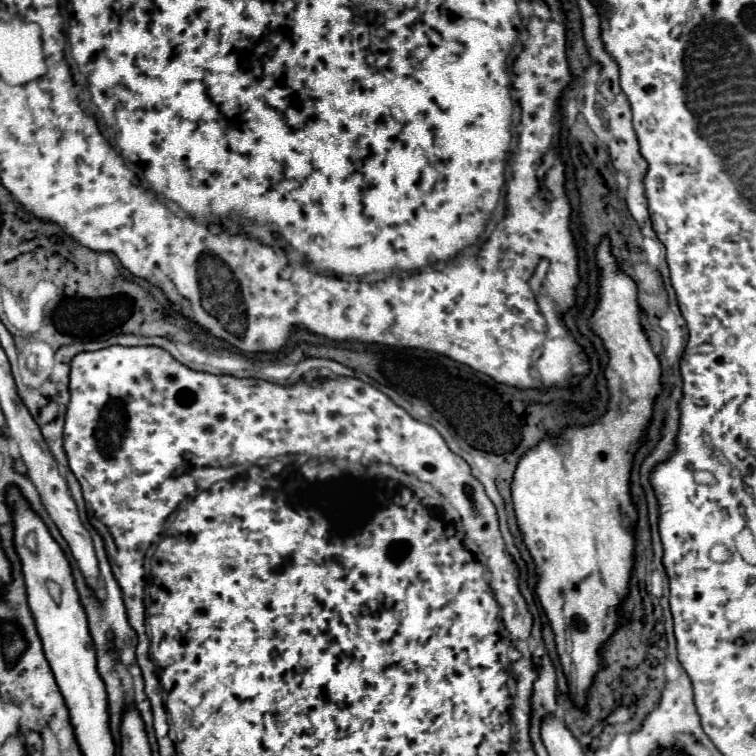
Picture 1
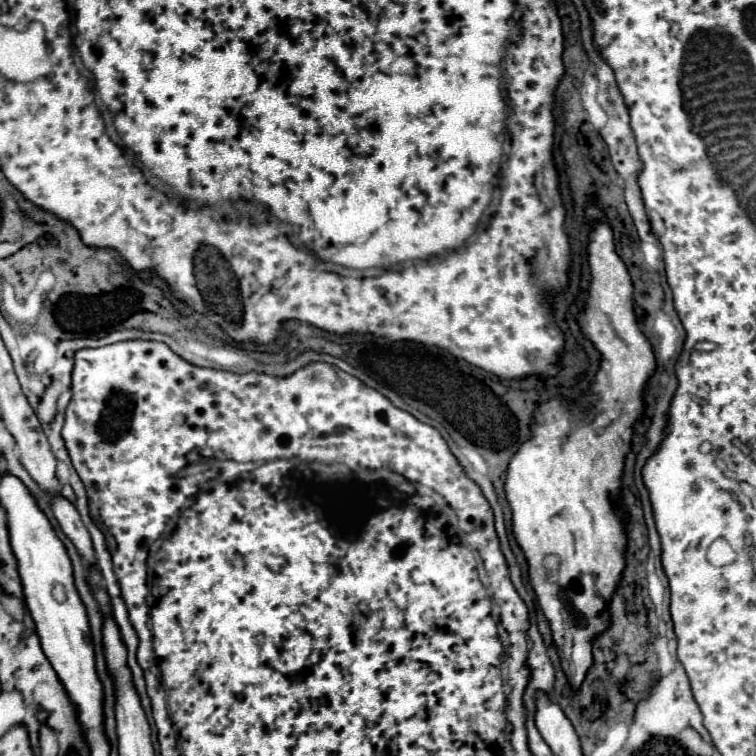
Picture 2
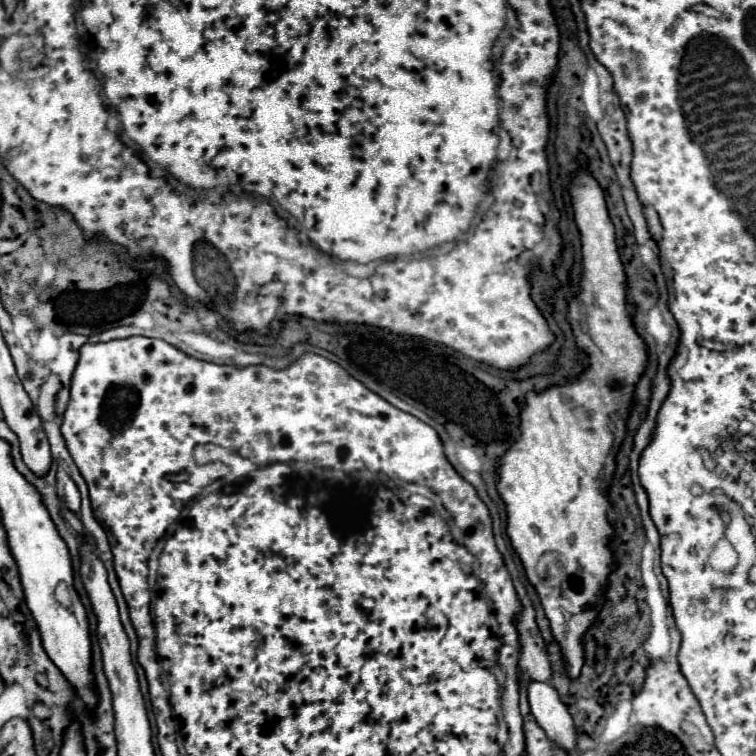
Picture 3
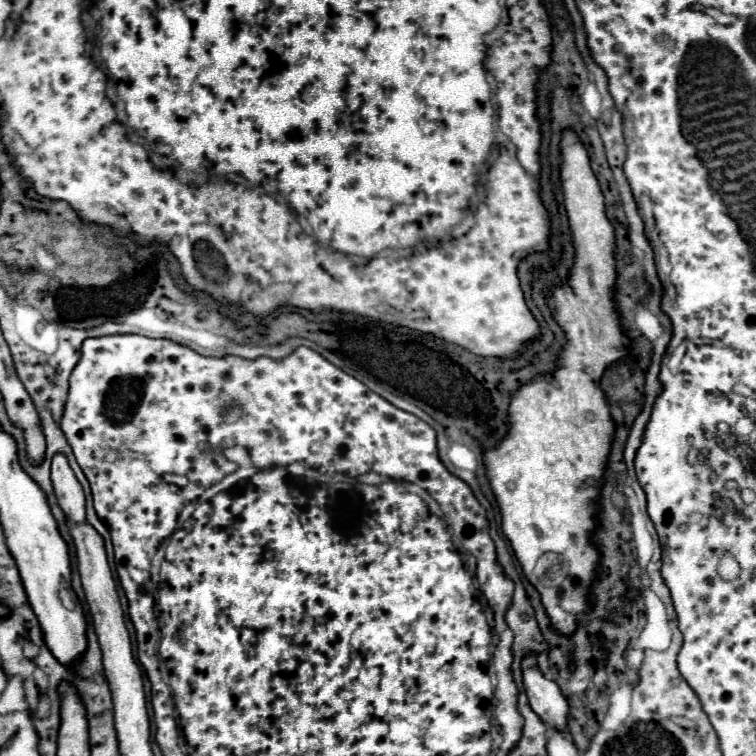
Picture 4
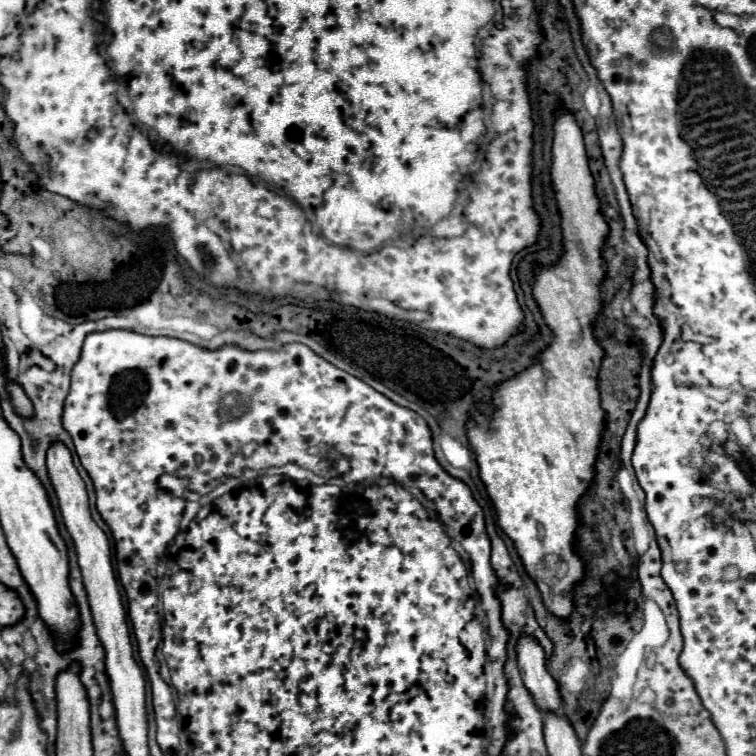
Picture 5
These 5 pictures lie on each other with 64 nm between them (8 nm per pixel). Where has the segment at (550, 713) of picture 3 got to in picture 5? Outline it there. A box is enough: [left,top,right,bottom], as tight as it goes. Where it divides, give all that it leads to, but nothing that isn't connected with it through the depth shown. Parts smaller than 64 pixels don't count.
[516,634,562,710]

